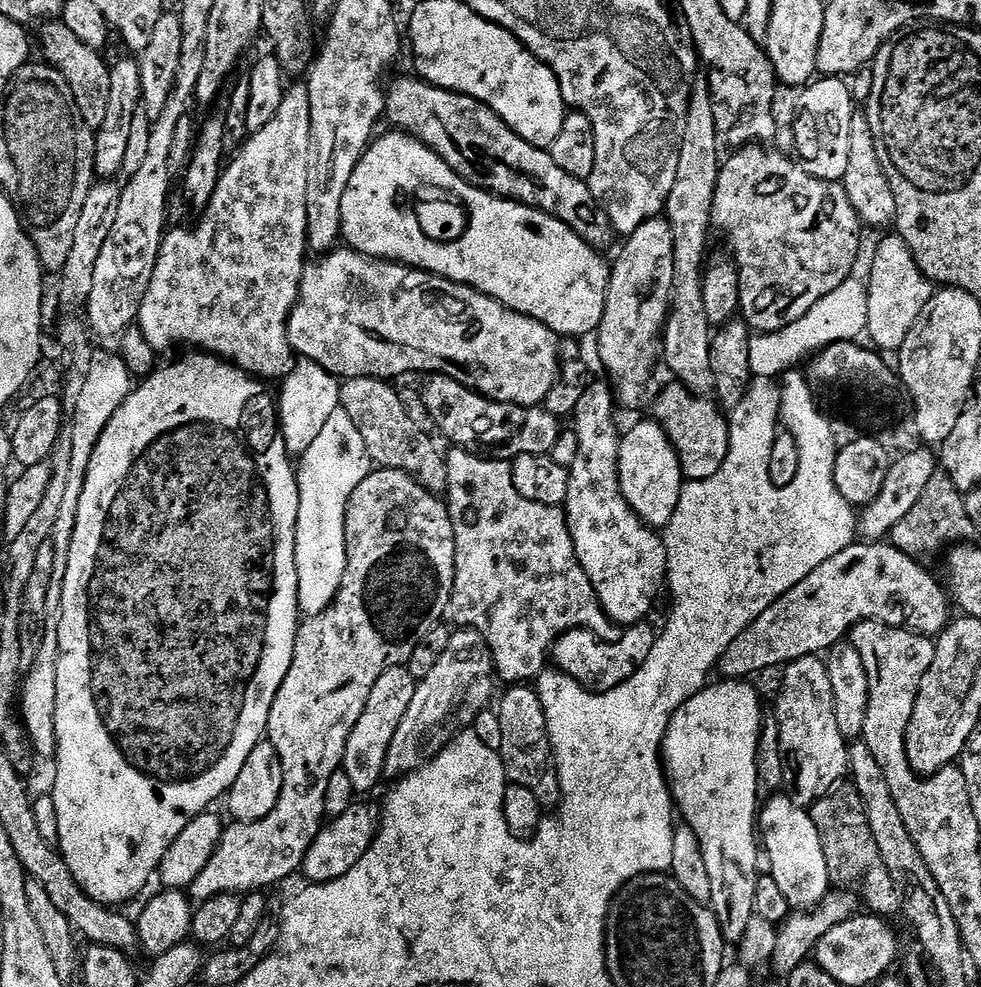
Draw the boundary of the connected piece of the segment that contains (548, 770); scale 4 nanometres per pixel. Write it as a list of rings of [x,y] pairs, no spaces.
[[[512,686],[507,691],[498,706],[502,724],[502,746],[499,753],[504,763],[504,775],[511,783],[526,786],[526,790],[538,798],[541,809],[555,809],[560,802],[560,780],[556,777],[548,733],[548,709],[539,701],[535,687]]]

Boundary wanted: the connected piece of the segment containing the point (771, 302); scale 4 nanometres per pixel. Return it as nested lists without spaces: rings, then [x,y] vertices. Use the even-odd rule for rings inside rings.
[[[745,146],[739,150],[733,151],[732,157],[725,159],[720,166],[718,182],[714,190],[714,202],[712,203],[712,228],[715,231],[725,232],[728,235],[728,244],[733,248],[736,267],[740,274],[740,312],[742,319],[746,321],[753,333],[777,332],[802,318],[826,294],[838,290],[842,282],[846,282],[853,275],[852,267],[856,264],[856,259],[860,256],[860,231],[862,225],[854,206],[850,206],[850,198],[846,194],[843,183],[835,180],[823,180],[814,178],[804,165],[797,162],[791,155],[783,156],[780,152],[767,152],[764,146]]]

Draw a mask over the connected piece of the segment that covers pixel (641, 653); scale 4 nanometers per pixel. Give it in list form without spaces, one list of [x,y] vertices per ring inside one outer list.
[[[641,622],[628,627],[615,640],[605,640],[591,628],[575,628],[557,638],[550,653],[551,663],[557,664],[563,675],[574,678],[590,692],[609,692],[626,682],[650,658],[658,635],[651,623]]]

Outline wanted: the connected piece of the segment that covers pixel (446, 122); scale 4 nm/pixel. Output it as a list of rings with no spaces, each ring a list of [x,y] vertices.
[[[415,79],[400,80],[393,88],[387,89],[386,120],[392,123],[389,125],[393,129],[407,132],[409,136],[421,140],[427,148],[433,148],[460,177],[474,187],[483,188],[485,192],[491,192],[493,196],[502,196],[506,200],[517,200],[519,204],[525,204],[558,218],[566,226],[570,226],[570,230],[574,230],[574,234],[578,234],[578,238],[585,240],[591,248],[604,250],[611,242],[614,238],[612,223],[602,210],[600,201],[594,198],[585,181],[566,174],[566,170],[562,170],[562,166],[554,162],[551,151],[523,140],[493,108],[487,108],[481,100],[445,88],[435,88],[423,79]]]

